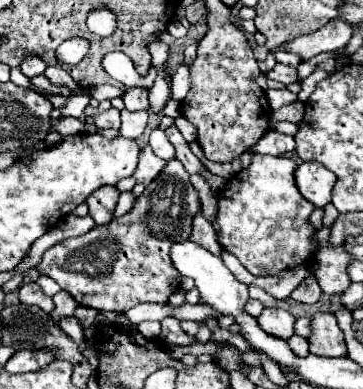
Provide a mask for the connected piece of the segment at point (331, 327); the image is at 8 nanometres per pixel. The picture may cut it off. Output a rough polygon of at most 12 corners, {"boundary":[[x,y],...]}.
{"boundary":[[329,312],[311,318],[309,350],[347,356],[343,332]]}

